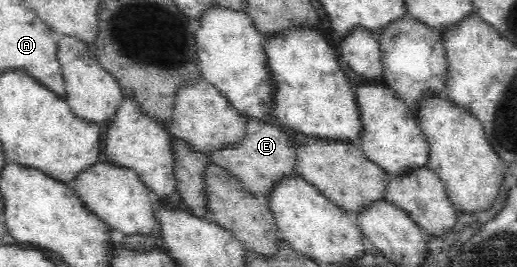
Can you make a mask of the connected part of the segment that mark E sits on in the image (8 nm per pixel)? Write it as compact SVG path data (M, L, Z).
M247 118L245 137L236 144L227 144L211 150L206 156L211 164L231 172L257 197L264 198L270 187L285 174L295 174L294 148L284 128L271 119Z

